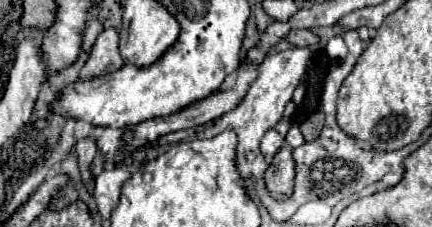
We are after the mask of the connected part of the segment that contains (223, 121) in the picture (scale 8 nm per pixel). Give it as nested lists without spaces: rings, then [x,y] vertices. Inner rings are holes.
[[[297,47],[279,53],[269,53],[259,65],[257,65],[257,77],[251,81],[245,97],[227,113],[213,119],[213,125],[205,131],[197,133],[195,139],[201,137],[215,137],[223,129],[233,129],[239,137],[237,143],[237,169],[241,171],[241,177],[257,177],[257,165],[261,165],[261,153],[259,153],[259,139],[265,135],[265,131],[273,129],[275,123],[283,117],[285,105],[291,101],[291,95],[304,79],[309,64],[312,63],[312,53],[309,47]],[[247,151],[255,153],[255,159],[249,161],[245,157]]]

